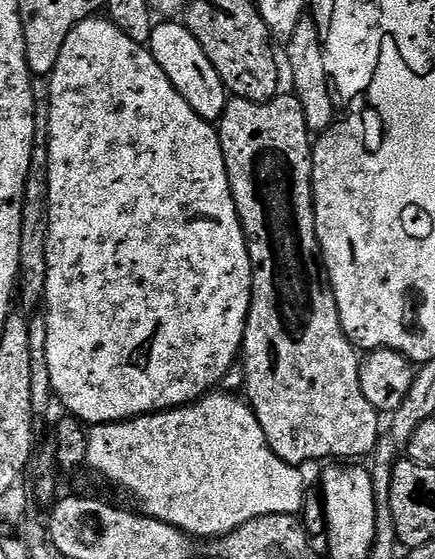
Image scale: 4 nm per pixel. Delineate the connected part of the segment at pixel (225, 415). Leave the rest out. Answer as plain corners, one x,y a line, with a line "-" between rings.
218,395
204,396
185,408
171,408
169,412
156,412
148,416
137,416
134,420
119,423
116,428
119,440
114,436
110,436
106,440
107,450
114,453
104,453
102,461
100,461
100,468
105,472
110,472
109,483
114,486
119,484
120,487
127,488
146,507
143,508
145,515
152,516
156,520
162,520
165,524
171,524
172,527
178,528
183,534
193,534
195,537
210,536
209,538
217,538
226,536
232,530
244,526
244,522
252,522
261,516
292,516
301,513
302,476
298,473
301,471
293,465
285,464
272,451
268,441
266,441
265,431
261,429
256,414
245,399
240,398
240,400
237,400
234,396

